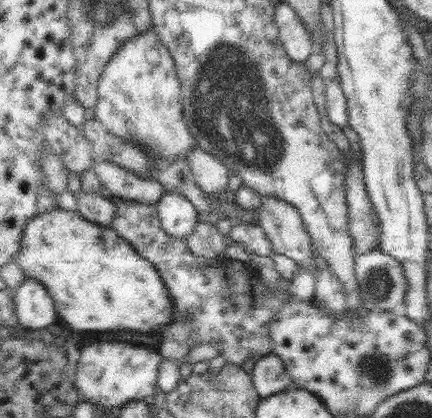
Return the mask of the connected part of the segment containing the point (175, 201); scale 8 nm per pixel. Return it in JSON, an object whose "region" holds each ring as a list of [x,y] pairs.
{"region":[[[168,192],[162,201],[156,204],[159,208],[163,227],[177,238],[188,239],[199,226],[196,205],[186,195]]]}

